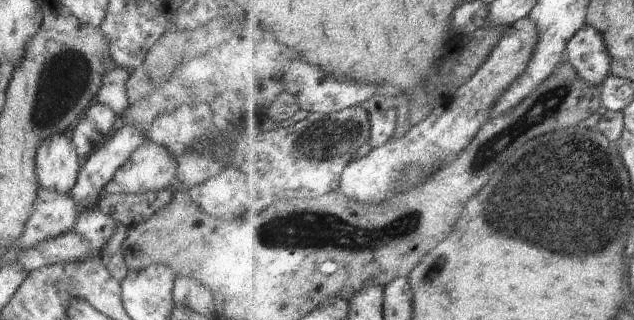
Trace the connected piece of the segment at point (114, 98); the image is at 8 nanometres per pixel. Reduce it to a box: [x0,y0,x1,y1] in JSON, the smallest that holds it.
[96,66,132,116]

